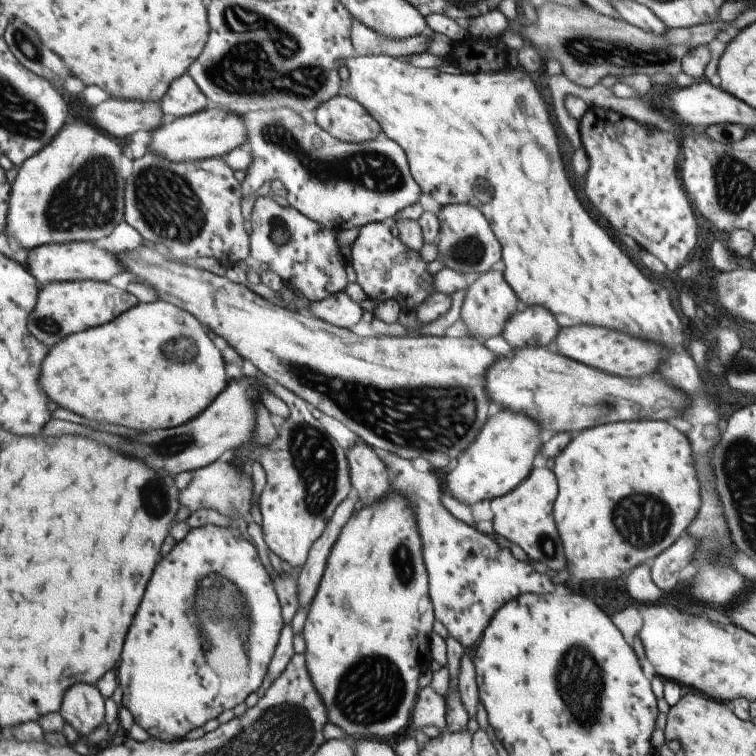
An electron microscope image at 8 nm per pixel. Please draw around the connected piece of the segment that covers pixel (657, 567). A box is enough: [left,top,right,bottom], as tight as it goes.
[649,533,695,593]

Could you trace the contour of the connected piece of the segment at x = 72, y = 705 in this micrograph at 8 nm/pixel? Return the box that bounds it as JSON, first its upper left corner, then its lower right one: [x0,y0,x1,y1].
[58,682,106,740]

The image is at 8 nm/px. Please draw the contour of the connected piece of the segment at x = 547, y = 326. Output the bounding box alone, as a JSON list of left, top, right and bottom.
[501,305,559,348]

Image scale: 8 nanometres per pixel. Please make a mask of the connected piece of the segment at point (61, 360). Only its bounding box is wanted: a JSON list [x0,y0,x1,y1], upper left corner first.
[39,301,228,430]

